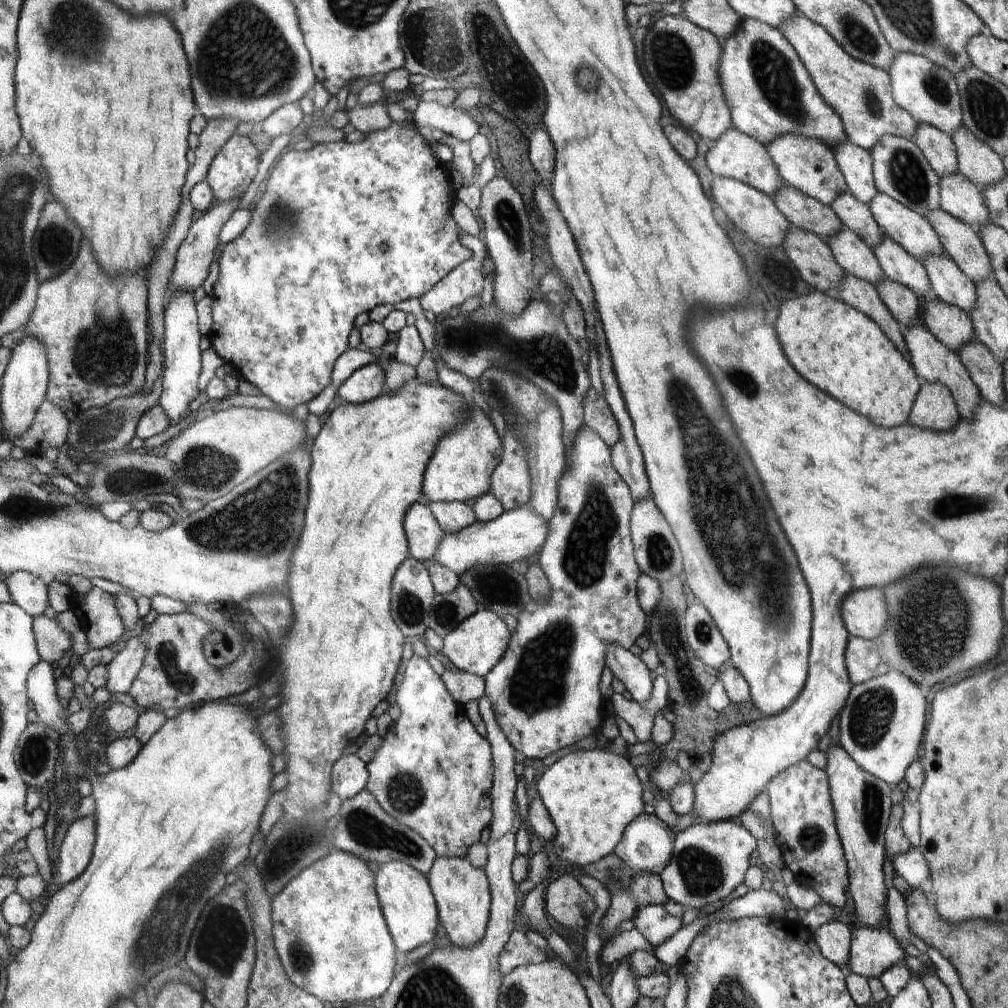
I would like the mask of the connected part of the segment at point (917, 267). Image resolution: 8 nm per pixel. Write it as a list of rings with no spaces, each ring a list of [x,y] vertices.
[[[888,235],[882,238],[882,242],[874,248],[873,253],[880,262],[885,278],[908,286],[920,299],[935,296],[925,266]]]

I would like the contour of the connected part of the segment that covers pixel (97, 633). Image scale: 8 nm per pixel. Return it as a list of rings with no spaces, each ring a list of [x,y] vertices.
[[[94,586],[73,610],[79,618],[87,621],[86,636],[89,650],[101,650],[116,646],[126,636],[126,622],[120,608],[117,608],[116,595]]]

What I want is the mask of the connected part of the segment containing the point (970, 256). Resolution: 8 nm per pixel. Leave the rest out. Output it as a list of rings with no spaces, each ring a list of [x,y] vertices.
[[[941,208],[928,212],[926,217],[941,238],[945,254],[970,280],[982,282],[992,275],[988,252],[969,224],[950,216]]]

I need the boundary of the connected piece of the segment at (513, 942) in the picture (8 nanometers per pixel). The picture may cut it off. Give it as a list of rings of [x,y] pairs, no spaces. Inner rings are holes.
[[[515,929],[513,934],[510,934],[509,942],[506,942],[505,950],[502,950],[498,958],[498,970],[504,978],[505,974],[512,973],[517,966],[540,964],[544,960],[547,960],[544,949],[530,942],[526,938],[525,930]]]

